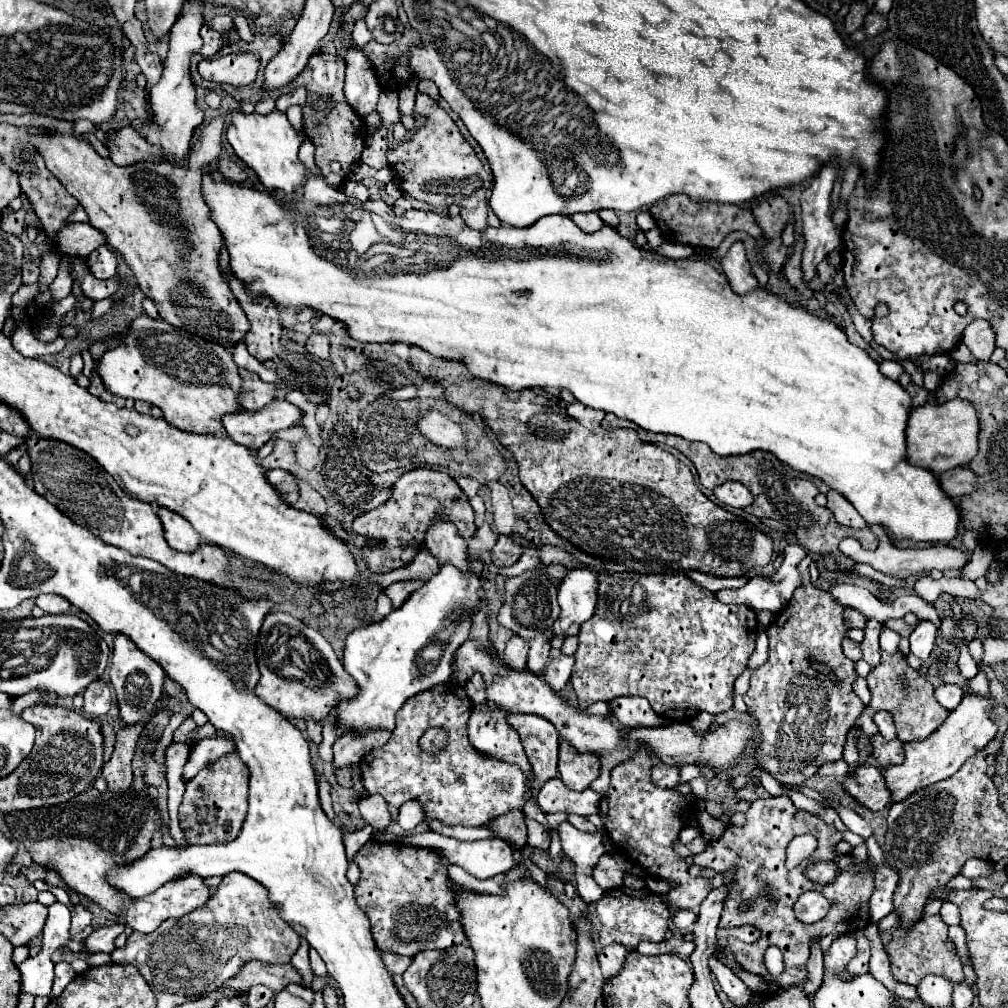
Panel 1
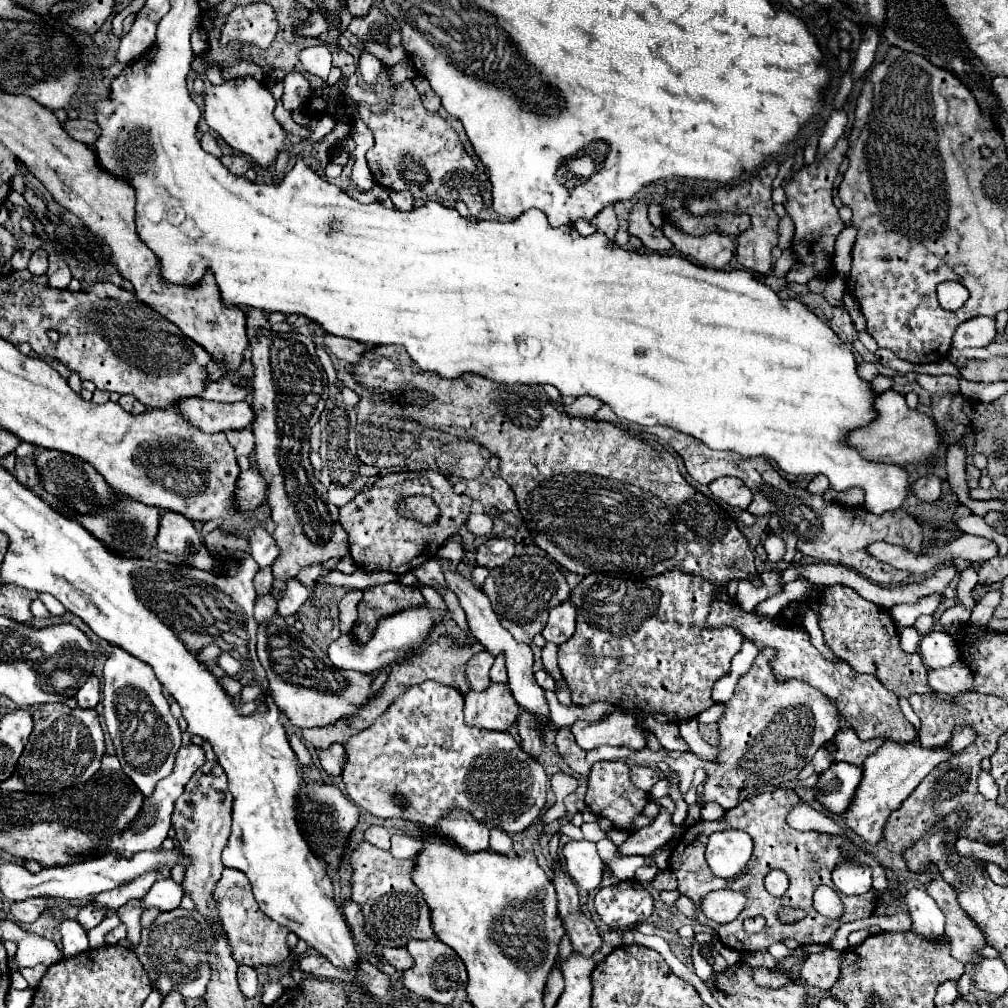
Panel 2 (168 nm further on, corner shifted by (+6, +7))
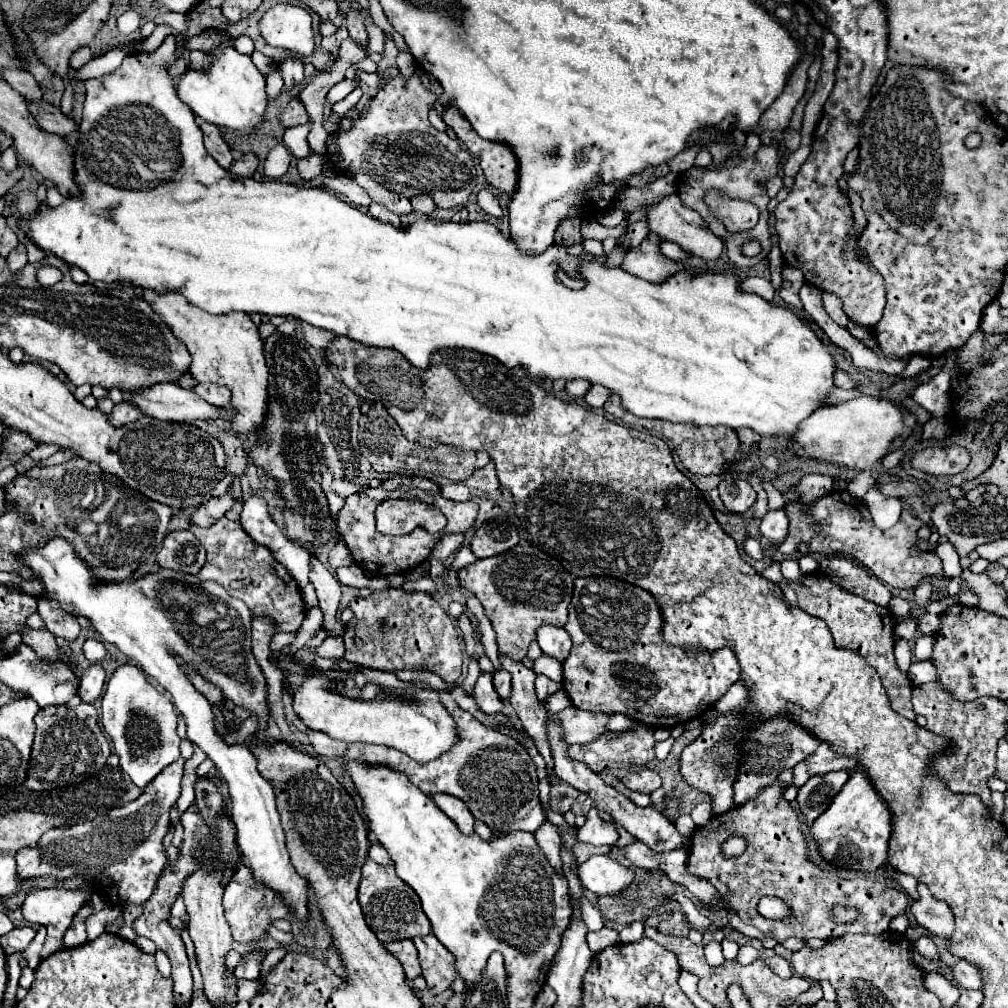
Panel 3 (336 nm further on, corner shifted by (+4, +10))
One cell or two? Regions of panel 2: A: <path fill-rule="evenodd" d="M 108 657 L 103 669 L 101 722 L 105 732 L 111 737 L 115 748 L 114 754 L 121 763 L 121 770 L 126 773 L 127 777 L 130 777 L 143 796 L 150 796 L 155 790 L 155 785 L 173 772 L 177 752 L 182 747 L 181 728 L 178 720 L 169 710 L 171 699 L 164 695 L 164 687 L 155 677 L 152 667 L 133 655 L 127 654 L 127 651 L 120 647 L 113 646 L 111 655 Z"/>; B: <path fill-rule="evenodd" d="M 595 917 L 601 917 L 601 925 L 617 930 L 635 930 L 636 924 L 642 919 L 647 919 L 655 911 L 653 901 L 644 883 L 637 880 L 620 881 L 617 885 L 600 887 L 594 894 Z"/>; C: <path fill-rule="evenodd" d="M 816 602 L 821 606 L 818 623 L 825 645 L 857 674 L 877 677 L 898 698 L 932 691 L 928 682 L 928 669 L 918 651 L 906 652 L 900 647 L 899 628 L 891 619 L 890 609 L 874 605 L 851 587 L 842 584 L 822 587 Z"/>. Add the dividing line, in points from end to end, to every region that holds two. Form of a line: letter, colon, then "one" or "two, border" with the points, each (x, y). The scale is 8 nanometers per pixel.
A: one
B: one
C: one

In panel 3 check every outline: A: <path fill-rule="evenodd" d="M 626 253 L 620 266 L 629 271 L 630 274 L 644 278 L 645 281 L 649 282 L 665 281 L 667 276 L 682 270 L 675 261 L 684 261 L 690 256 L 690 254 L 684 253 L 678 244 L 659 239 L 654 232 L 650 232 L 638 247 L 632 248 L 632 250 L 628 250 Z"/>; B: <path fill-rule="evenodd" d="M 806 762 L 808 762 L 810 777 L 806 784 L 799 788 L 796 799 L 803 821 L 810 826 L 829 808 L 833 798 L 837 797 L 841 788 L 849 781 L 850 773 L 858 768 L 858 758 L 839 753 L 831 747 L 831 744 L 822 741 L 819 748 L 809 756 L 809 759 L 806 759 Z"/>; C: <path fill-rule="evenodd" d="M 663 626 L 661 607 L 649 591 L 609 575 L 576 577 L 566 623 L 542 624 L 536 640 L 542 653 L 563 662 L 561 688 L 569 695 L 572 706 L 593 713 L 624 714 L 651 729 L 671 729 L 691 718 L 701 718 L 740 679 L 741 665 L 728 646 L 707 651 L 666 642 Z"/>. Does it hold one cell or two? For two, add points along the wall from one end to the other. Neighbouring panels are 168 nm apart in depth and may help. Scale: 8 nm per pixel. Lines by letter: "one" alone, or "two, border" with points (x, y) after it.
A: two, border (660, 239), (657, 248), (674, 261)
B: two, border (851, 771), (841, 768), (826, 773), (810, 775)
C: two, border (563, 624), (564, 629), (572, 639), (572, 643), (566, 658), (562, 661)

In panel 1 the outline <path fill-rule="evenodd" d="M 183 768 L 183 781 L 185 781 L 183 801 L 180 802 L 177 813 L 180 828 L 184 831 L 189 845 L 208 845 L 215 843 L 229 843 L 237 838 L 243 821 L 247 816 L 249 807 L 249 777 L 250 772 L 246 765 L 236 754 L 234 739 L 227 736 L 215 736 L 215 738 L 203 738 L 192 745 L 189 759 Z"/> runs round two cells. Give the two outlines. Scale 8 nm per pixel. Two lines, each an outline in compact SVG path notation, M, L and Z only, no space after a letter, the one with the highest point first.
M215 736L215 738L203 738L192 745L189 759L183 768L183 781L189 781L210 764L225 754L236 753L234 739L227 736Z
M230 753L186 781L177 815L189 845L229 843L237 838L249 807L249 777L240 756Z

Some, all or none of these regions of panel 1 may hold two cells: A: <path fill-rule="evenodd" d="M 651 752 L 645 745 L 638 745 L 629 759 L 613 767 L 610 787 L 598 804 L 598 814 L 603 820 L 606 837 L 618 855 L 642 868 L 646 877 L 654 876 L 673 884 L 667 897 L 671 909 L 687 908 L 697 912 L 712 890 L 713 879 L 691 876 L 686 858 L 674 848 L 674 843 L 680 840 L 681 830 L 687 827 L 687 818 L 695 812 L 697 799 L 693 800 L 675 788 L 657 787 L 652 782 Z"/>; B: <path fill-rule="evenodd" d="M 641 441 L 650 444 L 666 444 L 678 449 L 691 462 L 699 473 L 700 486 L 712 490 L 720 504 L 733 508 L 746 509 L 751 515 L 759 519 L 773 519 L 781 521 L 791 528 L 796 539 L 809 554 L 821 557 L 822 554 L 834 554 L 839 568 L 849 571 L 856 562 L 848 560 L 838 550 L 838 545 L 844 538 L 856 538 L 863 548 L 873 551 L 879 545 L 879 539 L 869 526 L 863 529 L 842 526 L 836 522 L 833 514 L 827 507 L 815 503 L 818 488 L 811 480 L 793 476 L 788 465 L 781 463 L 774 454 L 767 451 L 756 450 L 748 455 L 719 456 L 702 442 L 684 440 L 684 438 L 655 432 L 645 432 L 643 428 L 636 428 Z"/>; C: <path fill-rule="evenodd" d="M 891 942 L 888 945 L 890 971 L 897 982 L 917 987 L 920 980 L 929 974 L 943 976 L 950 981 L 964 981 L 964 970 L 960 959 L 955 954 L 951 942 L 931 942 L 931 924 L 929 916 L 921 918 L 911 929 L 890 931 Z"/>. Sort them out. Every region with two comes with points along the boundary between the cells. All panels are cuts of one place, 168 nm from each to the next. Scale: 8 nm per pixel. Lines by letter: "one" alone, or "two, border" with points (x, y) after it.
A: one
B: two, border (712, 490), (727, 480), (740, 481), (752, 495), (753, 501), (747, 509)
C: one

